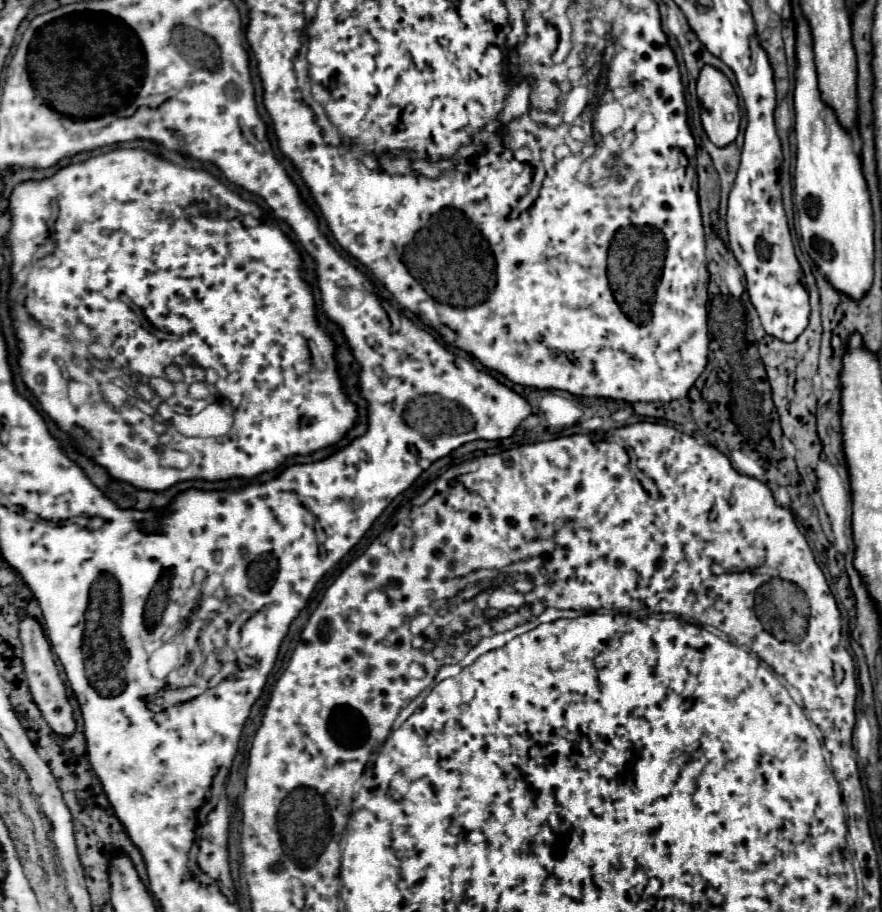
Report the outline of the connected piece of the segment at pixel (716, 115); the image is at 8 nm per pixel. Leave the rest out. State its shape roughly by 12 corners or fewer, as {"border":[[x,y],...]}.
{"border":[[714,66],[698,76],[702,126],[716,146],[736,140],[738,96]]}

